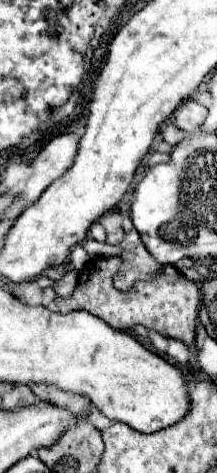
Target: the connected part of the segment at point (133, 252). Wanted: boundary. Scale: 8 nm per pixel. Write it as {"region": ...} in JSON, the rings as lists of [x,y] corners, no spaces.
{"region":[[[132,229],[130,233],[126,233],[124,241],[120,243],[120,247],[124,249],[122,253],[122,267],[120,271],[114,275],[114,287],[118,287],[120,291],[127,292],[132,288],[136,281],[140,279],[152,279],[162,271],[162,263],[158,263],[148,249],[144,247],[140,235],[136,229]]]}

